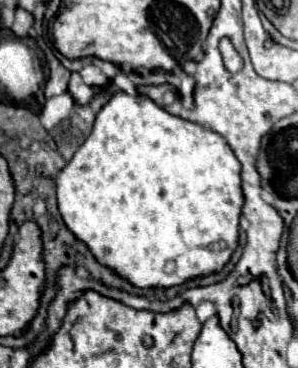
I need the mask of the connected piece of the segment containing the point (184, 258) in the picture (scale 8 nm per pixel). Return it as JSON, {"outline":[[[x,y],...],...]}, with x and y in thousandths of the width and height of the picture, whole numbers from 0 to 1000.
{"outline":[[[399,250],[339,293],[339,304],[319,321],[319,342],[312,342],[299,375],[252,413],[238,440],[198,467],[191,549],[198,549],[198,576],[211,587],[211,603],[232,620],[232,630],[305,679],[305,690],[319,696],[319,707],[339,723],[372,728],[393,750],[419,755],[433,772],[446,772],[460,783],[574,783],[574,777],[621,772],[641,755],[681,755],[681,750],[742,739],[755,728],[755,717],[775,707],[782,685],[795,679],[802,587],[809,587],[809,565],[815,565],[809,446],[742,364],[728,364],[715,353],[688,353],[681,342],[668,342],[654,332],[587,321],[581,310],[554,304],[513,272],[500,272],[473,255],[433,261],[419,250]]]}

